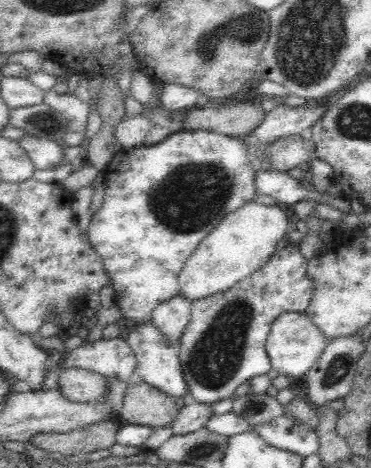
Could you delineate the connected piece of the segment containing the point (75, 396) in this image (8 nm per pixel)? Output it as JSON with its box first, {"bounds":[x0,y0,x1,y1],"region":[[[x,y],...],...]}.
{"bounds":[57,367,108,402],"region":[[[78,367],[62,369],[57,382],[63,398],[72,402],[94,402],[108,388],[105,376]]]}

